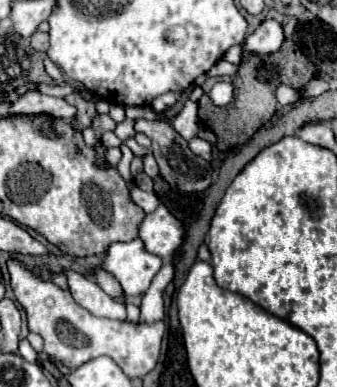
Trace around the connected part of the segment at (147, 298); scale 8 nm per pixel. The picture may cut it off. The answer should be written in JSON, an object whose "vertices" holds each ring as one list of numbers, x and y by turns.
{"vertices":[[166,263,160,273,152,279,148,291,142,295,142,303,140,303,140,319,144,323,156,323,164,319,164,301,162,301,162,293,164,287,172,281,172,263]]}

